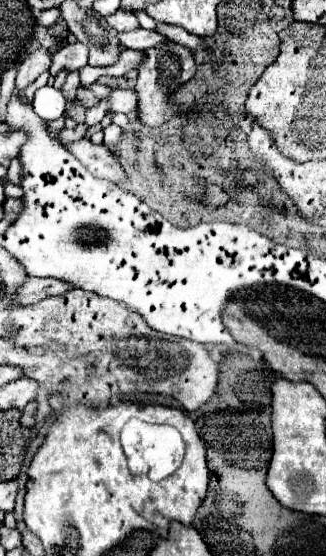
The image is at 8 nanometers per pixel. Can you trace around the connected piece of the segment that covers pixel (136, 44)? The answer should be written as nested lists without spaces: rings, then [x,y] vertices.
[[[139,28],[135,32],[119,34],[119,42],[121,42],[121,46],[131,48],[131,50],[149,50],[149,48],[161,46],[163,42],[169,42],[169,38],[159,34],[159,32],[151,32],[151,30]]]

